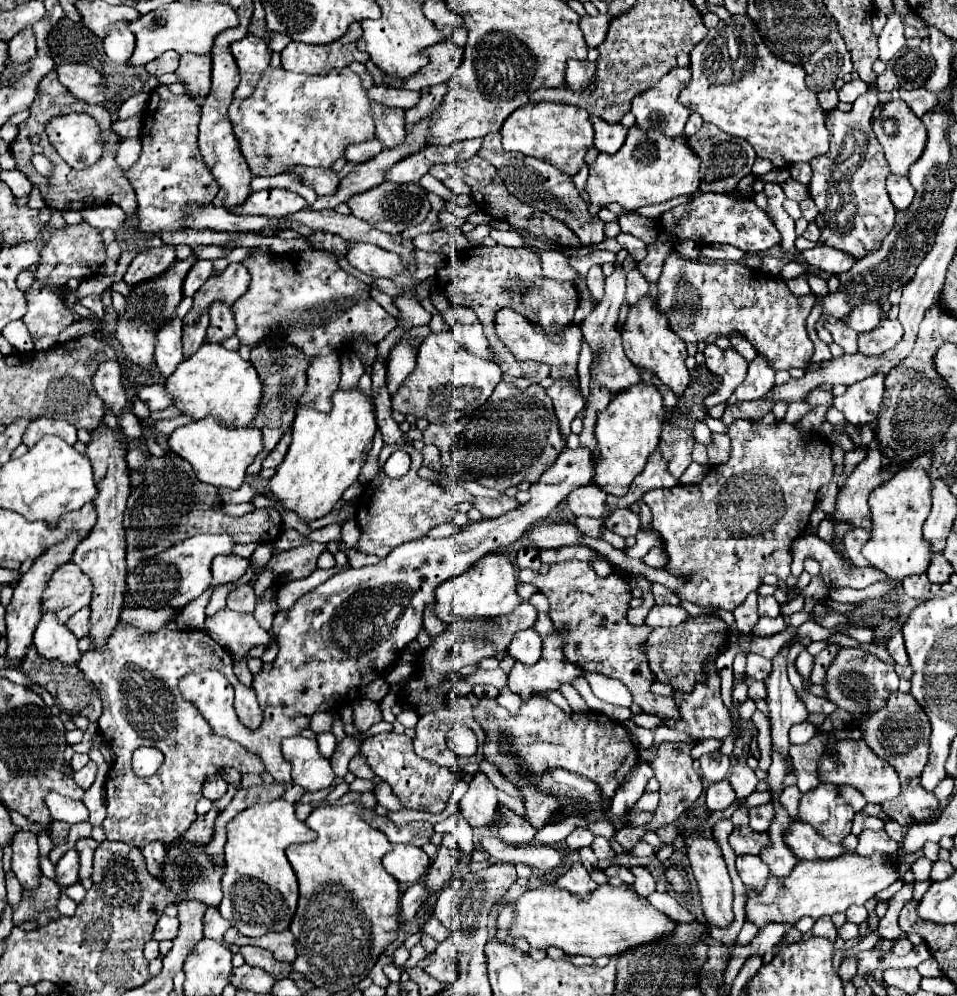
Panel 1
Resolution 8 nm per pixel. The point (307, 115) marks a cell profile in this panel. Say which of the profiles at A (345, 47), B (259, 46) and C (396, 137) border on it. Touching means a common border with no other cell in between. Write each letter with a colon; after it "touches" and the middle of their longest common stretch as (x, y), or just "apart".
A: touches (312, 74)
B: touches (255, 86)
C: touches (375, 121)

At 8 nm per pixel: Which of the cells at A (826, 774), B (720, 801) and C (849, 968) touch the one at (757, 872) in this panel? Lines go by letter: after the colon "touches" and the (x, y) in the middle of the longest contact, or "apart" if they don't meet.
A: apart
B: apart
C: apart

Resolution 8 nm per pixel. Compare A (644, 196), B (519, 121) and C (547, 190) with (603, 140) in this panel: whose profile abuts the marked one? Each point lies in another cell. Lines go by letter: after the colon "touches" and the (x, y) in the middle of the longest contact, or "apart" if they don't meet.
A: touches (618, 149)
B: touches (593, 130)
C: apart

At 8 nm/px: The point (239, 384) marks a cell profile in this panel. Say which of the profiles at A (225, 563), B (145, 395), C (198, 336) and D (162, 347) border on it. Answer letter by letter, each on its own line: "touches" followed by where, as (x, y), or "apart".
A: apart
B: touches (168, 393)
C: touches (195, 352)
D: touches (173, 372)

